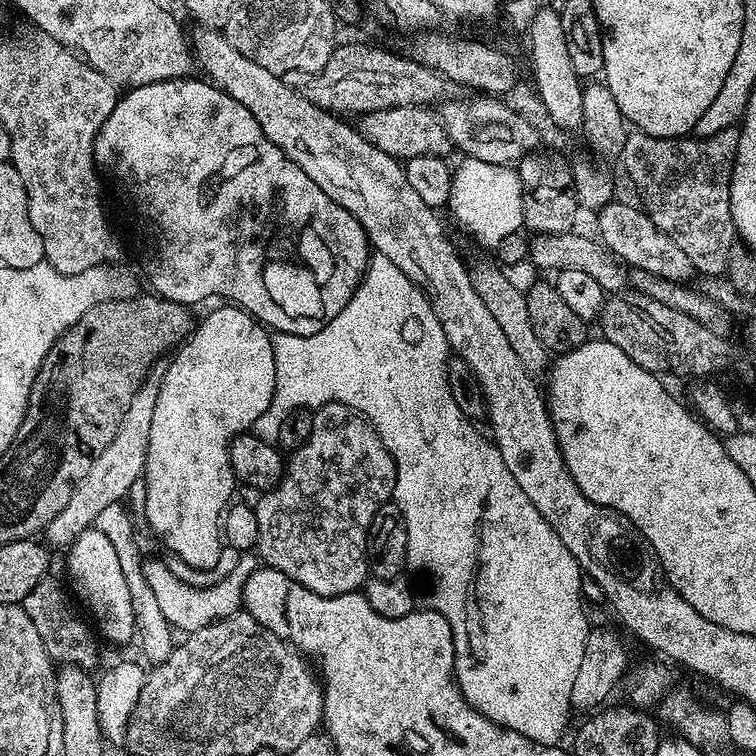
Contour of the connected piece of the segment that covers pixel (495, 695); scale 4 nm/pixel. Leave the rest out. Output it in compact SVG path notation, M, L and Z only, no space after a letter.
M379 254L373 255L368 262L368 269L364 271L364 277L360 280L360 284L354 290L352 297L346 302L346 306L340 311L333 320L329 320L327 324L317 327L309 336L295 336L292 332L275 333L272 336L272 349L274 350L274 366L276 367L276 389L274 390L274 398L270 402L270 406L266 410L266 414L262 414L258 418L258 422L254 425L256 435L261 436L263 440L270 440L276 442L279 438L279 430L286 419L296 408L307 408L315 410L322 407L324 404L331 404L337 402L344 404L347 408L352 409L353 412L359 412L361 416L365 417L369 424L375 428L376 432L380 435L380 440L383 441L388 447L388 451L392 453L393 458L396 459L396 491L394 493L394 503L400 509L402 518L406 518L406 528L408 534L408 563L414 569L421 568L422 571L428 575L428 584L432 587L432 593L429 594L428 600L430 603L431 611L442 614L446 618L446 622L450 622L452 633L454 634L454 650L456 651L456 685L462 690L462 694L466 698L466 702L470 702L470 706L474 706L474 710L478 710L486 718L490 718L490 722L494 722L503 728L514 730L518 734L522 734L526 738L530 738L539 744L555 745L556 740L568 728L568 715L573 715L574 709L572 707L572 691L574 690L574 682L576 681L576 673L582 666L582 654L586 654L586 640L590 631L590 623L588 624L588 616L584 613L584 596L580 593L580 572L582 576L582 565L576 561L570 554L570 550L566 550L566 546L562 542L562 538L558 538L558 534L550 526L550 522L546 522L546 518L542 514L536 512L535 506L530 504L526 497L520 494L520 487L518 482L514 482L514 474L510 474L510 470L506 470L506 462L502 462L502 454L496 449L495 443L487 435L484 436L476 429L477 425L469 420L467 416L462 414L462 410L458 406L456 399L452 397L452 388L448 384L448 366L450 363L450 345L448 342L448 335L442 326L440 316L436 312L435 303L430 299L429 293L413 277L408 276L400 268L399 264L390 262L390 258L381 256Z

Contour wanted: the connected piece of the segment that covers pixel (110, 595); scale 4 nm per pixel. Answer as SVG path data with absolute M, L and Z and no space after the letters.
M90 527L67 549L68 572L72 580L85 592L83 607L92 611L91 619L101 624L99 635L112 644L133 643L137 635L136 615L130 598L130 586L126 584L126 574L122 572L122 562L118 558L115 544L102 534L98 527Z

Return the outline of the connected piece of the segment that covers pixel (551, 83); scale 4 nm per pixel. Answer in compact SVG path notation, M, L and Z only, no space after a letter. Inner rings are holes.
M549 6L538 10L526 29L528 46L532 50L532 66L536 78L536 92L548 111L548 116L560 128L579 129L584 123L582 112L582 94L584 84L582 78L574 70L574 62L570 62L570 46L568 45L568 29L564 27L564 18L555 7Z

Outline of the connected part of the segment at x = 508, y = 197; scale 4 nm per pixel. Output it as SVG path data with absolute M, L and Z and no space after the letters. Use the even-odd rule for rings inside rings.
M467 155L461 160L460 169L455 169L452 178L452 196L455 210L458 210L458 222L472 220L473 234L484 240L488 250L495 249L506 234L525 227L524 187L519 171L506 164L494 165Z

